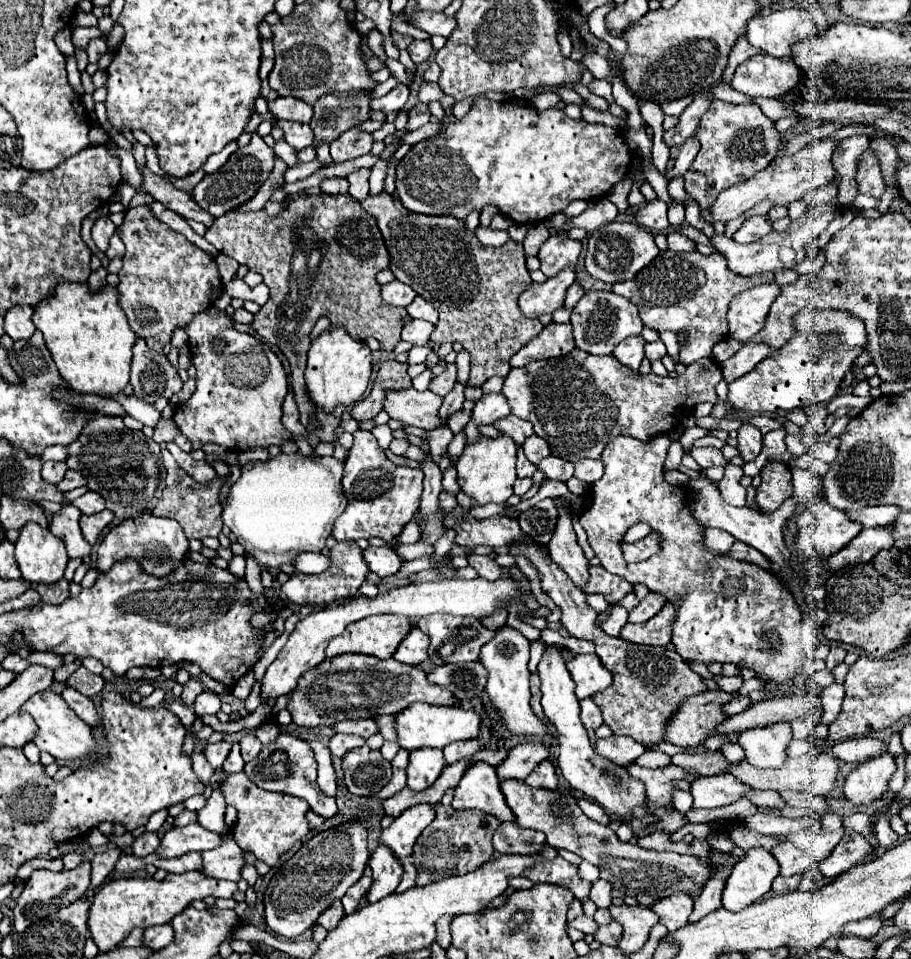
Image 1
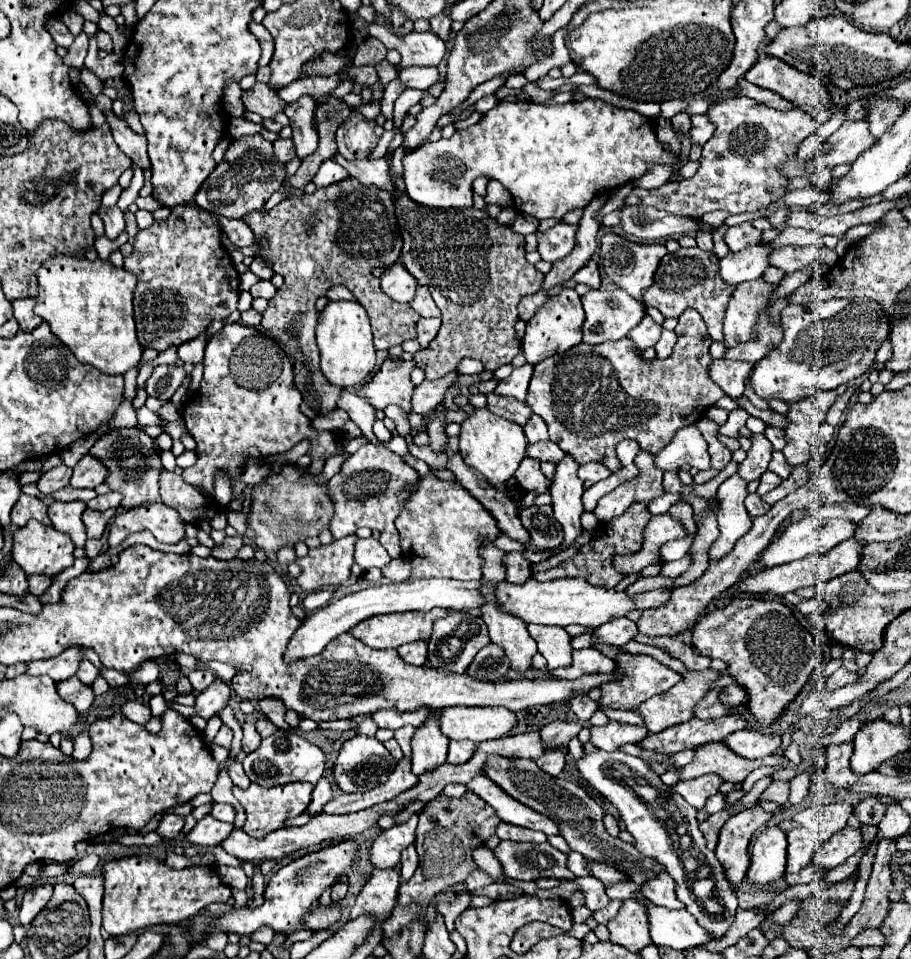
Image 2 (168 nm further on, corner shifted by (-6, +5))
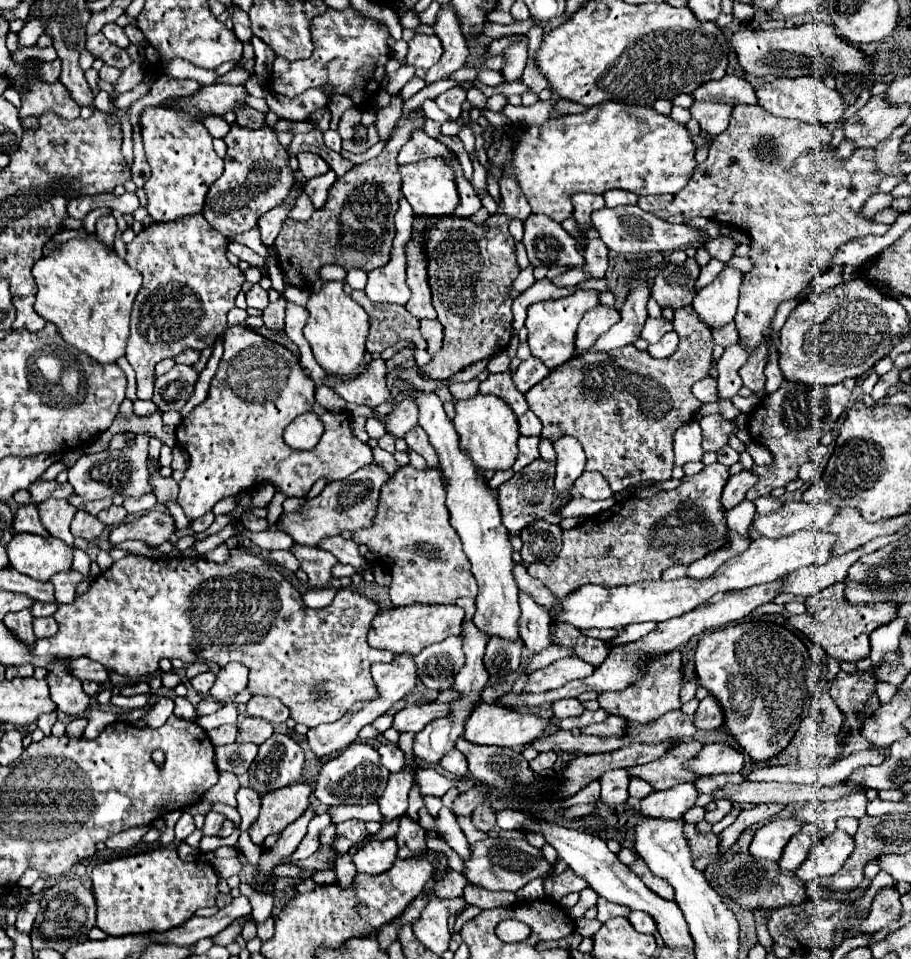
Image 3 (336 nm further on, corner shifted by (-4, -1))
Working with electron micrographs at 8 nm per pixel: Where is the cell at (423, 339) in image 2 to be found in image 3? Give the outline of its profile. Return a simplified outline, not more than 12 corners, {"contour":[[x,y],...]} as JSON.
{"contour":[[420,320],[420,332],[428,342],[426,352],[442,346],[442,324]]}

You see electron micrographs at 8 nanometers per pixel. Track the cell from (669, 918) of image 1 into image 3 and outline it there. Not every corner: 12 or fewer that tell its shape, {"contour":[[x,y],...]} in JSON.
{"contour":[[642,860],[630,866],[654,894],[674,900],[674,890],[666,880],[654,876]]}

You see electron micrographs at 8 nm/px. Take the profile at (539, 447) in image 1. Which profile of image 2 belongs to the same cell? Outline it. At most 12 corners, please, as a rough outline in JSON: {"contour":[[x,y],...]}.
{"contour":[[532,414],[524,426],[524,434],[530,442],[548,438],[546,422]]}

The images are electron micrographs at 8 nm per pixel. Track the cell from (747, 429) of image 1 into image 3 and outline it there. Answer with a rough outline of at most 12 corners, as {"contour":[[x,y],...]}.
{"contour":[[752,470],[730,476],[722,492],[722,508],[730,510],[744,500],[758,482]]}

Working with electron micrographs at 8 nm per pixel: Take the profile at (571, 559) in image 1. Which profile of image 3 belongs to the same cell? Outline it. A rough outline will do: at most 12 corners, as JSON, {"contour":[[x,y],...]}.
{"contour":[[564,436],[554,442],[554,490],[568,494],[584,472],[578,440]]}

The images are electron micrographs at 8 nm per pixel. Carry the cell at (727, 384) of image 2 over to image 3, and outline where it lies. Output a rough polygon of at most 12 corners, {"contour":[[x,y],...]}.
{"contour":[[712,376],[698,380],[692,394],[700,402],[718,400],[718,382]]}

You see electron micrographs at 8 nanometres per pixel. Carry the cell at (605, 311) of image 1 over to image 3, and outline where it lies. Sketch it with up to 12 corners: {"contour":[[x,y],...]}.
{"contour":[[616,308],[588,310],[576,332],[580,352],[618,322]]}

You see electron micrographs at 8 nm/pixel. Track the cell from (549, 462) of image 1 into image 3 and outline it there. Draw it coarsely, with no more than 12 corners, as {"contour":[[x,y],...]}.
{"contour":[[520,436],[518,460],[512,470],[520,472],[540,456],[540,438]]}

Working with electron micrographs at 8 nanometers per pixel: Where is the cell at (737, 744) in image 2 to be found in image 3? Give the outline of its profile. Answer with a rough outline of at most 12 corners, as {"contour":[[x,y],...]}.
{"contour":[[706,744],[686,764],[702,776],[740,772],[742,752],[728,744]]}

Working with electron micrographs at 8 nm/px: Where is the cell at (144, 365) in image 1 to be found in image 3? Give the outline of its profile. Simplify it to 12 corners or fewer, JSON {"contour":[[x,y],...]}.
{"contour":[[176,364],[156,378],[152,402],[162,412],[180,410],[198,374]]}

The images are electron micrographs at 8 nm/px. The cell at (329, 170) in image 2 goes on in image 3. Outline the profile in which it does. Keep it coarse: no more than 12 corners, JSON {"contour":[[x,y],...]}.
{"contour":[[334,170],[314,176],[304,192],[314,208],[322,208],[338,176]]}

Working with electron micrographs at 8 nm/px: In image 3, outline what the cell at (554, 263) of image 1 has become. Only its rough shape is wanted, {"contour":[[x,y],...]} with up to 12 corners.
{"contour":[[530,214],[524,246],[534,266],[572,266],[576,240],[554,220]]}

